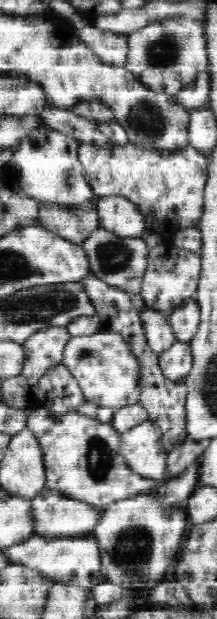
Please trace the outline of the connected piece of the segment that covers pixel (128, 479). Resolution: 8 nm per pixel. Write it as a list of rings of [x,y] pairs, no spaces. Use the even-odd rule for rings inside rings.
[[[42,406],[27,414],[27,422],[28,429],[40,439],[46,467],[45,487],[49,490],[58,490],[70,498],[84,499],[86,503],[105,508],[165,482],[164,479],[144,478],[126,464],[119,453],[121,433],[112,423],[100,422],[77,410],[54,415]]]

